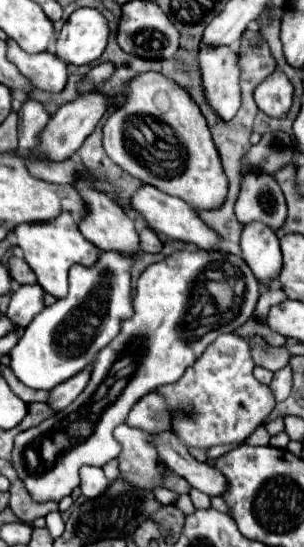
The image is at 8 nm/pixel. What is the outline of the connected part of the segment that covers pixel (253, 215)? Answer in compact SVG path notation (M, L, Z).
M251 170L243 174L235 214L243 224L263 222L273 230L285 224L287 204L273 174L251 174Z

